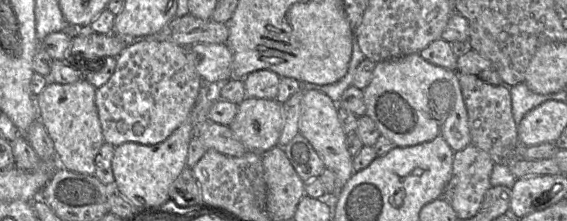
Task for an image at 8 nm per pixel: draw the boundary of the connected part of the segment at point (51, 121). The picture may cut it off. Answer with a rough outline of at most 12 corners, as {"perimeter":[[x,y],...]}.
{"perimeter":[[83,76],[35,98],[57,167],[95,174],[105,143]]}

